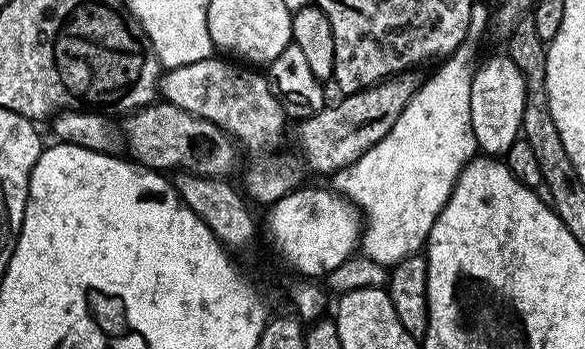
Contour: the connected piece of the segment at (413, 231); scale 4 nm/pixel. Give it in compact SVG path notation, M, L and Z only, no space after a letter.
M477 24L469 25L461 47L438 65L441 67L434 72L433 78L426 82L424 79L418 85L407 108L403 108L403 116L395 120L395 128L391 128L391 132L387 132L379 144L363 152L359 160L332 175L332 189L352 202L363 215L360 249L365 256L383 266L392 268L424 247L439 212L443 212L455 188L457 177L478 153L475 132L471 128L471 84L475 69L473 57L477 54L476 46L480 42L480 28Z

